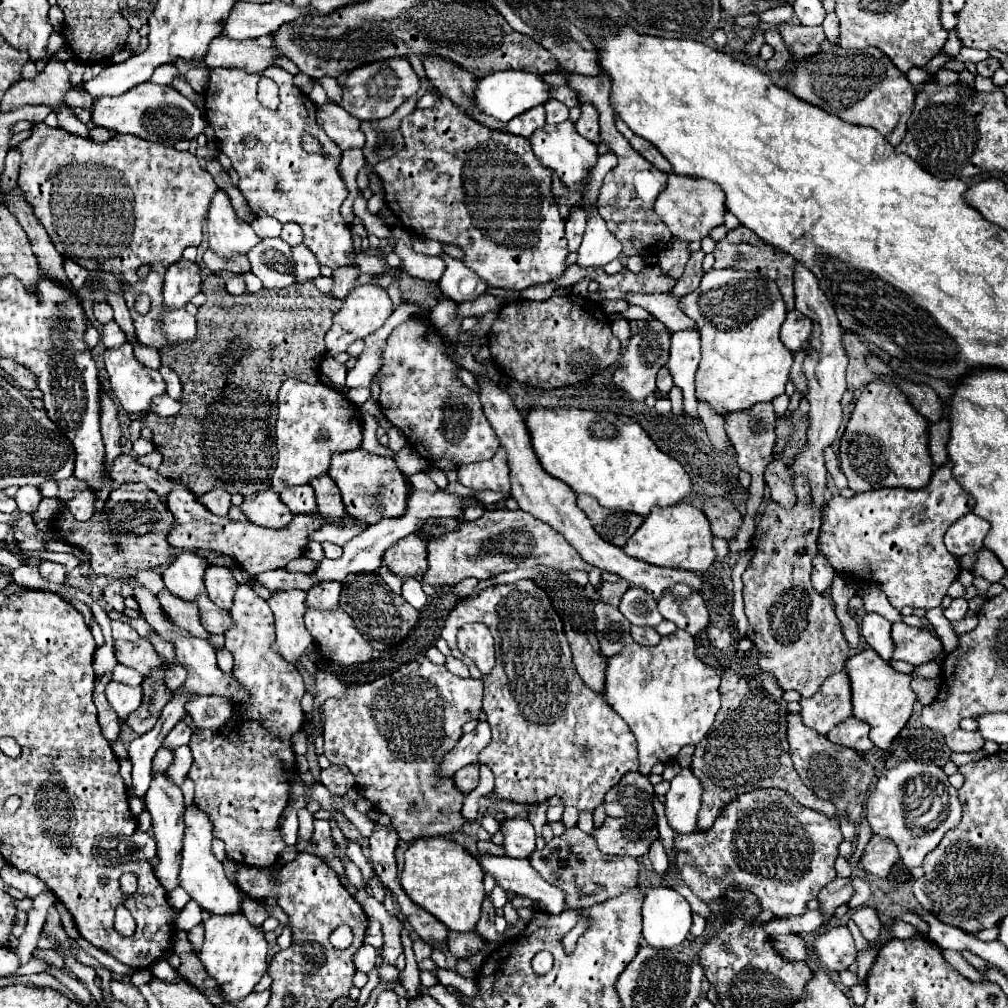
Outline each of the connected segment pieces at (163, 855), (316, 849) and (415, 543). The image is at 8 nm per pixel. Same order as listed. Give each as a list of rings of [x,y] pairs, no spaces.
[[[161,771],[161,779],[153,779],[149,793],[145,795],[147,811],[151,813],[151,823],[155,831],[157,841],[157,855],[161,863],[155,867],[155,875],[165,885],[167,891],[173,891],[179,885],[179,865],[181,865],[181,847],[183,847],[183,813],[185,813],[185,801],[181,789],[167,777],[167,771]]]
[[[315,821],[315,831],[313,831],[313,837],[311,839],[297,839],[297,849],[299,851],[305,851],[305,853],[313,853],[317,857],[335,857],[335,851],[337,851],[337,843],[335,839],[331,837],[331,825],[329,821]]]
[[[417,533],[403,537],[395,545],[385,551],[383,561],[389,565],[389,569],[399,577],[415,577],[421,581],[423,573],[427,571],[427,549],[425,539]]]

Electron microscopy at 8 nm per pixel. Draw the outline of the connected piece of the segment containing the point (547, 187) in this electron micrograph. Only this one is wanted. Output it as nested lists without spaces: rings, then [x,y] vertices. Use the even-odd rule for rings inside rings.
[[[441,97],[441,101],[437,101],[437,105],[433,105],[431,109],[415,109],[411,115],[407,115],[401,121],[401,133],[405,139],[405,149],[395,153],[389,159],[383,159],[375,165],[375,171],[379,173],[379,177],[383,179],[383,187],[385,187],[385,201],[387,207],[391,209],[391,213],[395,213],[395,217],[401,221],[403,227],[411,229],[415,235],[419,237],[429,237],[441,243],[455,243],[457,247],[461,247],[461,251],[465,253],[465,257],[461,259],[465,267],[473,269],[487,285],[491,287],[501,287],[501,289],[511,289],[511,291],[523,291],[527,287],[535,287],[535,285],[543,285],[549,281],[559,279],[565,271],[567,271],[567,241],[565,241],[565,219],[559,215],[559,207],[557,201],[553,197],[551,191],[551,175],[549,169],[545,169],[543,165],[539,165],[537,157],[533,157],[533,149],[529,145],[527,137],[517,137],[505,131],[497,131],[497,129],[489,129],[485,125],[481,125],[479,121],[471,119],[461,107],[453,105],[447,97]],[[423,161],[433,161],[435,167],[433,169],[425,169]]]

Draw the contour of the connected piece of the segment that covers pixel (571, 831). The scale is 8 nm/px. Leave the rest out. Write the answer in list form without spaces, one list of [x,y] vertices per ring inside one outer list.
[[[577,825],[565,829],[561,837],[553,837],[541,851],[535,851],[529,861],[547,883],[565,891],[565,905],[569,905],[569,909],[591,907],[619,895],[625,887],[635,887],[639,883],[639,865],[633,857],[603,855],[591,835],[583,833]]]

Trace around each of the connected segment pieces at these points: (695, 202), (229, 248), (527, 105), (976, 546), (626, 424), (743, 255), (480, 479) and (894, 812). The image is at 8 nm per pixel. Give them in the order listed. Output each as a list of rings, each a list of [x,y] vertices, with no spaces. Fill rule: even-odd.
[[[669,173],[667,189],[655,201],[655,213],[659,215],[659,219],[665,225],[671,219],[687,219],[687,221],[681,221],[683,227],[679,227],[677,231],[671,231],[673,237],[677,237],[681,241],[701,241],[703,237],[707,237],[709,229],[713,229],[715,225],[723,223],[725,193],[721,193],[717,183],[713,183],[713,181],[699,179],[699,177],[689,177],[689,175],[677,175],[677,173],[673,175],[673,173]],[[675,215],[679,215],[679,217],[675,217]],[[695,215],[699,215],[699,221],[695,219]]]
[[[221,191],[213,197],[209,207],[207,235],[209,249],[225,259],[247,255],[249,249],[253,249],[261,241],[251,225],[235,215],[229,197]]]
[[[497,71],[491,75],[485,75],[481,79],[475,79],[473,87],[473,103],[479,113],[485,113],[489,117],[495,117],[501,123],[511,121],[515,115],[531,109],[533,105],[543,105],[547,97],[549,85],[537,75],[527,71]]]
[[[973,513],[963,515],[955,521],[945,533],[945,547],[951,555],[961,557],[967,553],[975,553],[983,547],[983,539],[989,533],[989,523]]]
[[[533,409],[527,417],[527,429],[533,439],[533,449],[543,465],[543,469],[565,481],[575,493],[593,495],[603,507],[625,509],[629,513],[647,517],[653,505],[677,505],[691,497],[693,483],[681,463],[663,453],[649,437],[649,433],[639,425],[639,421],[603,413],[603,411],[585,411],[585,409]]]
[[[743,225],[731,229],[721,241],[717,241],[713,257],[715,257],[715,269],[755,267],[755,271],[759,271],[759,273],[763,273],[763,275],[767,275],[767,277],[771,277],[773,281],[779,283],[779,291],[783,295],[787,295],[787,301],[785,301],[787,309],[795,307],[795,301],[793,301],[793,267],[795,267],[795,259],[789,257],[789,253],[761,241],[761,237],[757,237],[751,229],[747,229]]]
[[[499,449],[493,459],[481,463],[469,463],[457,469],[459,483],[469,489],[491,489],[507,493],[509,485],[509,467],[507,467],[507,453]]]
[[[901,761],[897,767],[885,771],[879,777],[873,793],[867,799],[867,821],[873,829],[873,833],[893,839],[901,851],[901,861],[909,869],[921,867],[925,855],[941,843],[943,835],[949,829],[953,829],[957,825],[957,821],[961,821],[961,813],[963,813],[963,809],[961,809],[961,803],[957,797],[957,789],[949,783],[949,775],[941,767],[921,763],[921,761]]]

